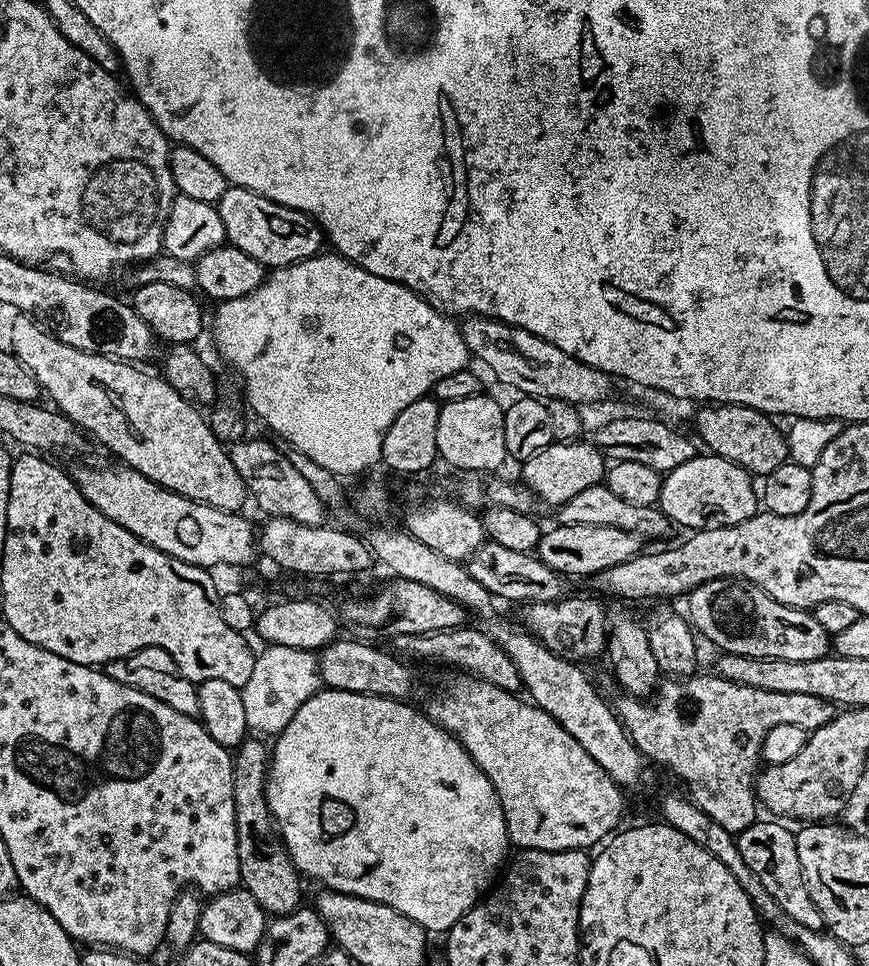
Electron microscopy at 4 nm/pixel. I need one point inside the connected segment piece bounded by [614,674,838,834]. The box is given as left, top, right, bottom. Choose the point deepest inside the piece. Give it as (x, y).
(708, 731)

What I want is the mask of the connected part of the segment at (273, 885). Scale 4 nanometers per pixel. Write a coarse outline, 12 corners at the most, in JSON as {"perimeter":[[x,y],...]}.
{"perimeter":[[270,748],[234,752],[240,884],[269,917],[301,907],[302,877],[264,781]]}

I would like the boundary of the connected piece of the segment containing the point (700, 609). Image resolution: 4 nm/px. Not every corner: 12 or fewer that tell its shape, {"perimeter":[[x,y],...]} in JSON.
{"perimeter":[[745,580],[687,593],[693,629],[721,653],[829,655],[811,611]]}

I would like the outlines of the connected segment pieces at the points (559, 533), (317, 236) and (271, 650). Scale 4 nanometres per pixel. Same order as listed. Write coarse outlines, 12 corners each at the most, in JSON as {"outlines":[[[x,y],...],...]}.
{"outlines":[[[557,523],[535,555],[561,577],[591,578],[642,548],[614,526]],[[229,186],[225,241],[269,269],[317,255],[311,216]],[[269,644],[240,689],[253,733],[275,738],[321,691],[315,651]]]}

